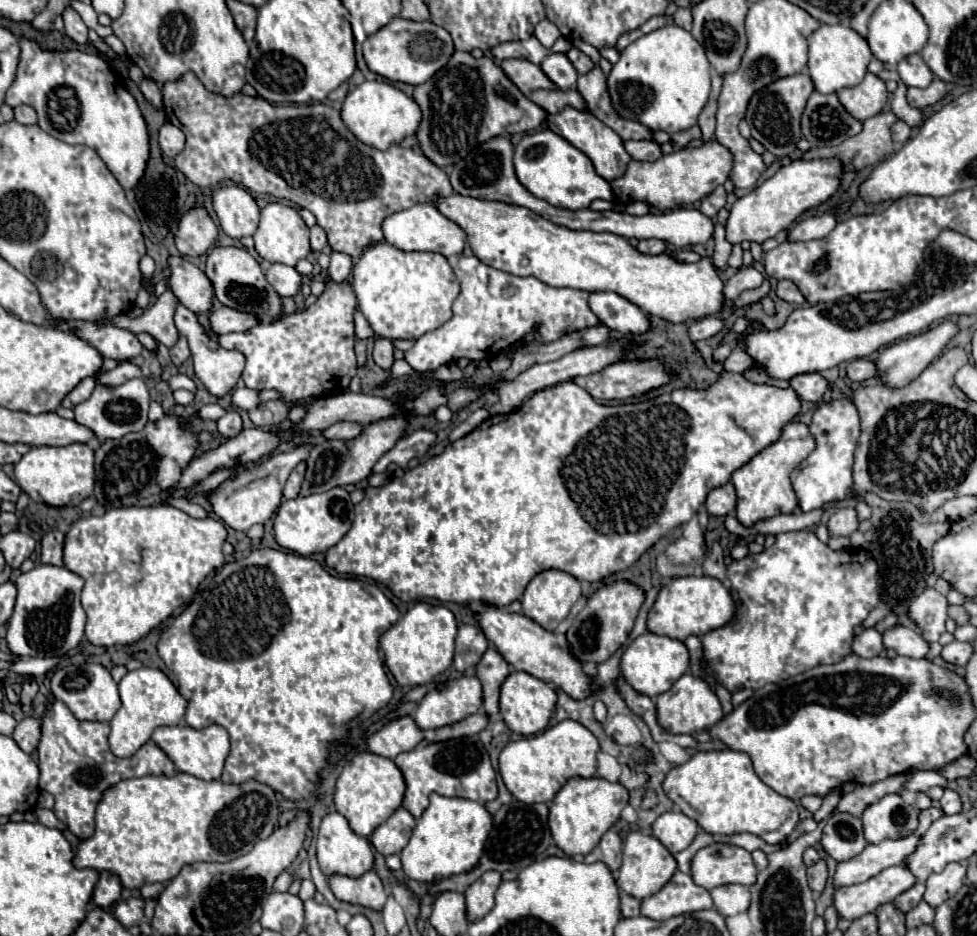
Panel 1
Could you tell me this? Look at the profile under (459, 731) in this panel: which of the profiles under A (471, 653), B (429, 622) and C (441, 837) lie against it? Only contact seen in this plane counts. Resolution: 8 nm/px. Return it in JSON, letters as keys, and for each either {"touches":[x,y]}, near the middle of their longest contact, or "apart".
{"A":"apart","B":"apart","C":"apart"}

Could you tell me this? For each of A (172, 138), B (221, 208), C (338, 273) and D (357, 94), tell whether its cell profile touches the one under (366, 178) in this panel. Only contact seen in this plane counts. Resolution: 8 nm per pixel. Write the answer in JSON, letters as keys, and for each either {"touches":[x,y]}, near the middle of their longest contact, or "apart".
{"A":{"touches":[183,132]},"B":{"touches":[236,184]},"C":{"touches":[345,253]},"D":{"touches":[360,139]}}

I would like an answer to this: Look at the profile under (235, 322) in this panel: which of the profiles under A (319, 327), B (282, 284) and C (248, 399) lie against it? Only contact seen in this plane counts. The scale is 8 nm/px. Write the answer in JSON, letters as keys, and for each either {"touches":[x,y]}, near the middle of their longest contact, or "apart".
{"A":{"touches":[239,331]},"B":"apart","C":"apart"}

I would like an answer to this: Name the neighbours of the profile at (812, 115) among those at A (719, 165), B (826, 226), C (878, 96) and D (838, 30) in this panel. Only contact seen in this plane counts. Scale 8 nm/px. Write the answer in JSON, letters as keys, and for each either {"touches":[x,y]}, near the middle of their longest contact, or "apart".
{"A":"apart","B":"apart","C":{"touches":[846,109]},"D":{"touches":[825,93]}}

